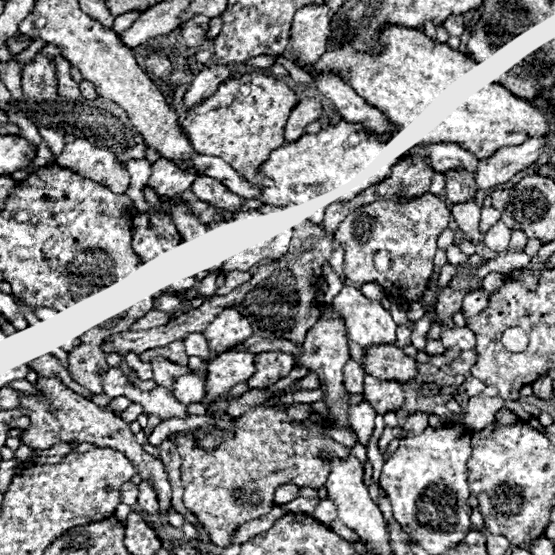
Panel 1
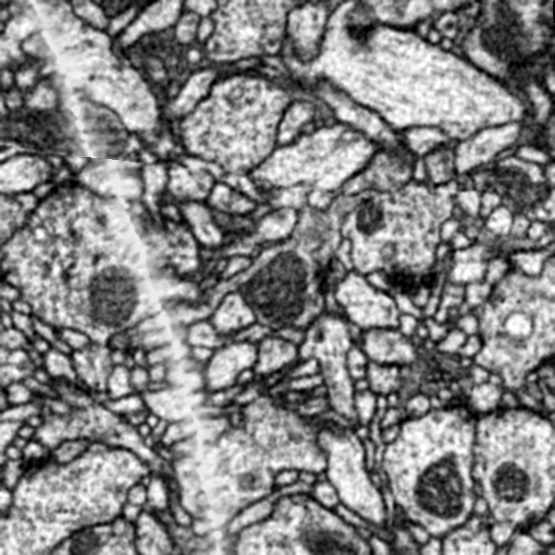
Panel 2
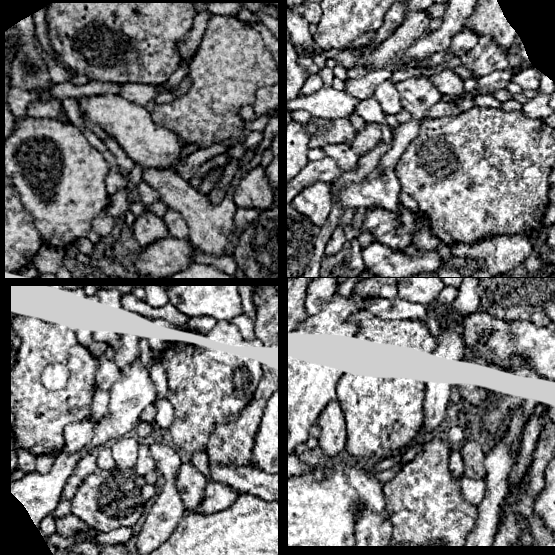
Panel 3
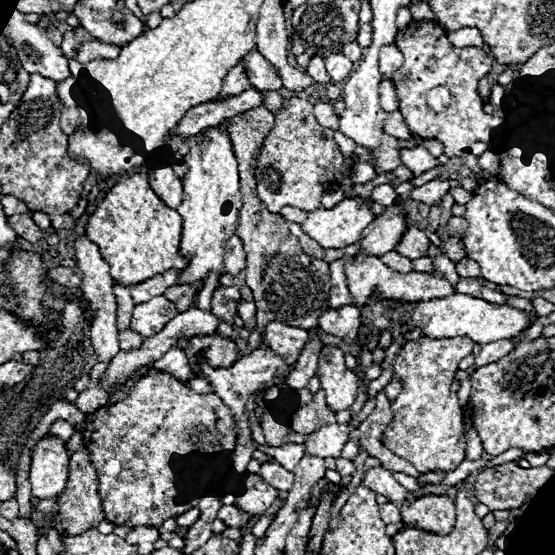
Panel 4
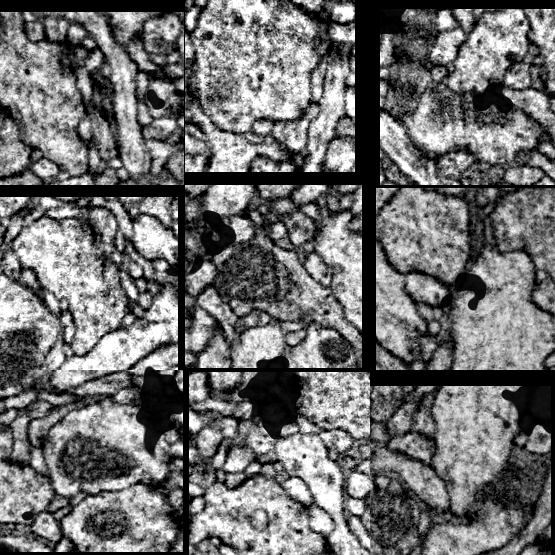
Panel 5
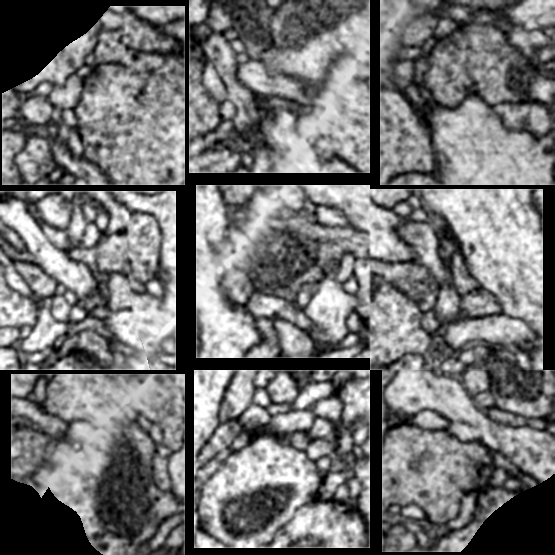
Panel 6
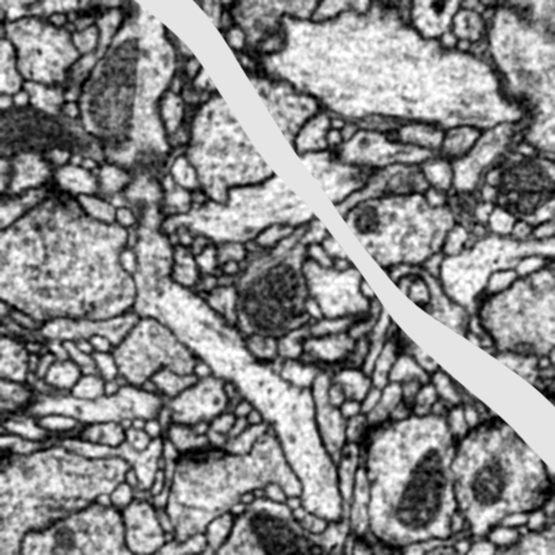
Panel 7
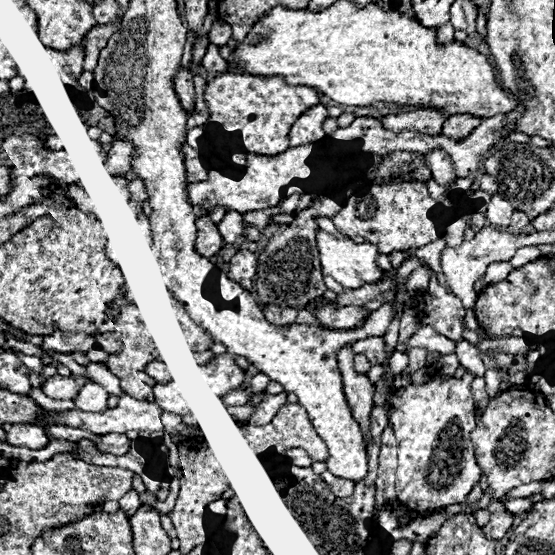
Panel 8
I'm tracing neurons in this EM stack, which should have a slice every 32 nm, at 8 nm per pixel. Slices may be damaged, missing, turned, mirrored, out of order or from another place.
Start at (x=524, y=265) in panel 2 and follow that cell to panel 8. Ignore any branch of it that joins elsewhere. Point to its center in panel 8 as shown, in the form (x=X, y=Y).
(x=525, y=255)

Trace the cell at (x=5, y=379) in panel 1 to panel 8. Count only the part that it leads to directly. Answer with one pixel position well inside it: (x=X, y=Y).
(x=13, y=376)

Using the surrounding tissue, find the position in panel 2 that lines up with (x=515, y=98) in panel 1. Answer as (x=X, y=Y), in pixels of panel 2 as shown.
(x=497, y=82)

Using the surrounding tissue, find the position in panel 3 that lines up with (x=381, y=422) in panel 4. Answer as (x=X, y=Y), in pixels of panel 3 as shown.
(x=269, y=93)

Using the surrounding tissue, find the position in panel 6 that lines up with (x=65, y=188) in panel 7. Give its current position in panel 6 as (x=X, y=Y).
(x=203, y=47)

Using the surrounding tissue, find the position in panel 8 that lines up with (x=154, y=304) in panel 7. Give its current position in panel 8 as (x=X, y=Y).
(x=169, y=277)

